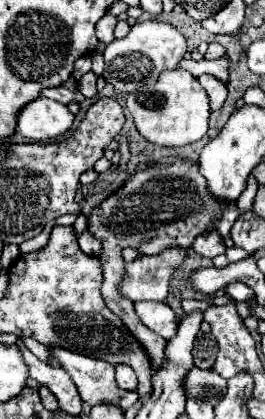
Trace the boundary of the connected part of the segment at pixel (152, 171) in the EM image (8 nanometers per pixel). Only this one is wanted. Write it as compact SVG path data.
M174 157L172 161L158 165L158 167L136 169L136 173L130 175L116 193L106 197L98 207L92 209L88 217L88 231L102 243L102 253L98 255L102 263L102 271L104 271L102 297L108 309L116 313L122 319L122 323L128 327L128 331L136 337L136 341L142 343L150 359L152 375L156 375L164 365L164 349L168 341L148 331L146 325L142 325L142 321L138 319L134 305L128 299L120 297L120 293L116 293L116 285L120 283L120 273L124 273L122 249L136 247L140 251L146 251L146 255L162 253L164 249L172 245L180 245L188 249L192 241L196 239L198 225L204 229L216 227L216 231L222 237L228 237L238 215L240 211L236 203L216 199L208 191L208 183L200 175L198 165L186 159L180 159L180 157Z

